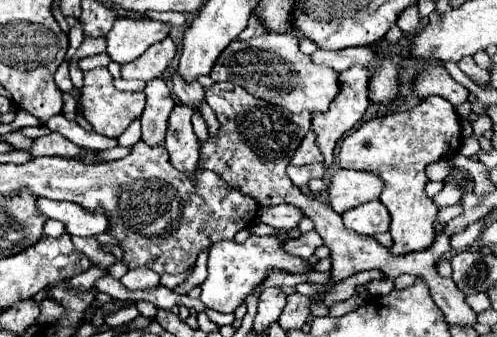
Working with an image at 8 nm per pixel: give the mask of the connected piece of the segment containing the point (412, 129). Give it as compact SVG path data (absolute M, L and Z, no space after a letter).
M428 96L422 104L412 110L368 120L360 126L360 130L352 130L342 140L340 168L374 172L384 182L380 202L390 210L392 216L392 254L408 254L432 246L434 222L438 218L440 208L424 192L428 178L426 166L420 166L420 158L426 158L426 162L436 162L446 156L452 156L460 150L462 140L464 138L460 134L460 118L454 106L442 96Z

